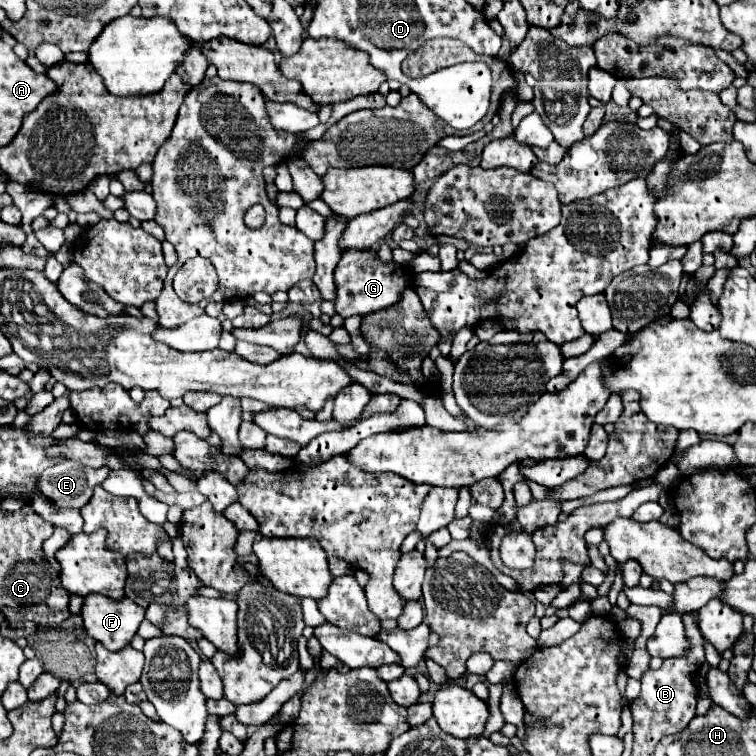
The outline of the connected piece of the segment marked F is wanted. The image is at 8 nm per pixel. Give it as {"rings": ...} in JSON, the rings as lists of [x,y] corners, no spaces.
{"rings":[[[103,595],[85,597],[81,613],[85,631],[111,651],[119,651],[123,645],[131,643],[143,615],[143,609],[131,599],[125,597],[121,601],[111,601]]]}

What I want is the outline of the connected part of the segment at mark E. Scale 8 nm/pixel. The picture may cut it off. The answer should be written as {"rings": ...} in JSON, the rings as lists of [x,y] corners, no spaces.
{"rings":[[[61,461],[45,469],[39,477],[39,493],[49,499],[55,509],[81,509],[89,503],[93,489],[109,475],[107,467],[91,469],[77,461]]]}

